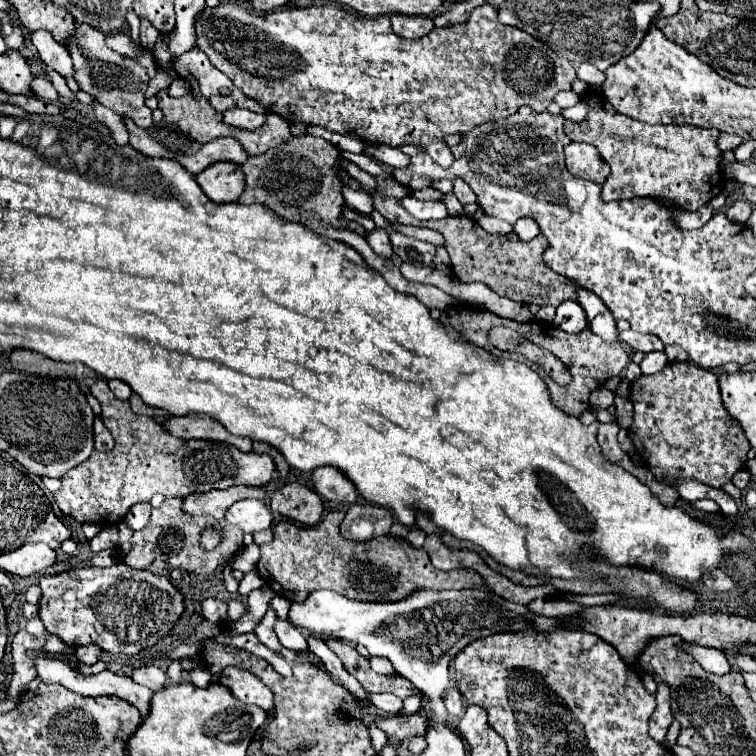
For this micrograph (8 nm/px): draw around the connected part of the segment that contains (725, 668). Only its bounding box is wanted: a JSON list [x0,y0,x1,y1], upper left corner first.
[685,643,731,675]

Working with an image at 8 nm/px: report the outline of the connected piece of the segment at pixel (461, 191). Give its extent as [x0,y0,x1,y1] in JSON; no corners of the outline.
[453,177,475,205]

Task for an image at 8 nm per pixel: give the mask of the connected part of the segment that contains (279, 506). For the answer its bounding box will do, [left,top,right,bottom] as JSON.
[271,483,323,525]

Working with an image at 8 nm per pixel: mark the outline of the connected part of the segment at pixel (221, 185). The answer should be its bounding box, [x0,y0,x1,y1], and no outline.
[195,163,245,203]

